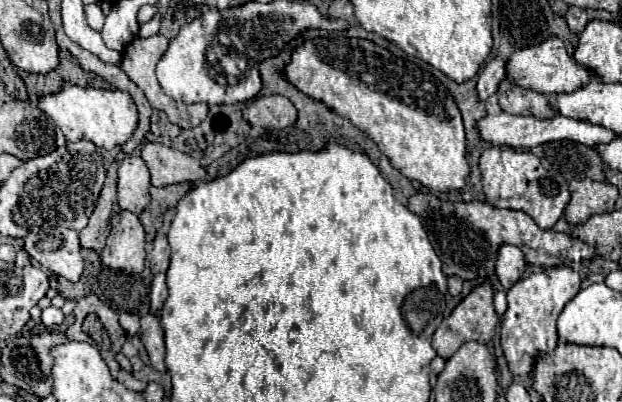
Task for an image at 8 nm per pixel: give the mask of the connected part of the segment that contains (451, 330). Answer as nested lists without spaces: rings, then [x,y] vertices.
[[[488,283],[478,285],[468,297],[464,297],[460,301],[460,305],[452,311],[452,315],[442,321],[442,325],[436,329],[436,333],[432,337],[432,347],[438,357],[450,359],[450,355],[454,355],[462,343],[466,343],[466,341],[488,343],[494,337],[498,315],[494,313],[494,307],[492,307],[492,295],[494,295],[494,289]]]

